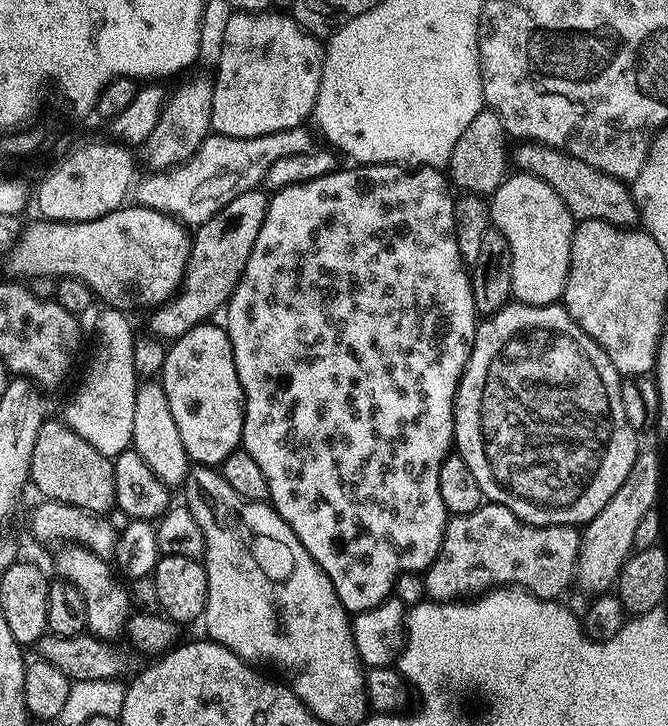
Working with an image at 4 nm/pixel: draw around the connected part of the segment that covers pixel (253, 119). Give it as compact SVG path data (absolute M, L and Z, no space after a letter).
M280 10L237 12L224 24L224 45L216 64L216 80L212 85L212 132L230 138L258 138L282 130L301 127L304 119L316 110L318 86L322 78L325 45Z

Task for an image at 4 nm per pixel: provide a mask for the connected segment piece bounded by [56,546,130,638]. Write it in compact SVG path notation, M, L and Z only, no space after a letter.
M74 546L60 551L62 552L56 556L56 568L60 571L57 573L73 583L84 597L88 619L87 631L101 638L116 638L119 632L121 635L130 615L130 592L125 585L124 588L120 585L121 577L114 571L113 565L85 548Z

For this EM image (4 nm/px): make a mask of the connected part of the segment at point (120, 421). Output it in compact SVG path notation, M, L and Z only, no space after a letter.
M111 306L103 309L100 316L100 345L96 348L96 357L88 364L88 373L72 400L72 405L62 413L63 419L71 426L79 436L86 438L94 450L98 450L104 456L116 457L129 448L134 434L134 398L138 387L138 374L134 370L134 358L132 357L132 324L127 320L125 313L119 308Z

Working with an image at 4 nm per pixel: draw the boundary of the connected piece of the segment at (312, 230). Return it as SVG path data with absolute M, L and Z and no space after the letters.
M366 164L363 166L352 166L352 169L341 167L335 172L326 174L322 178L314 178L305 184L295 184L273 191L271 193L268 209L266 210L266 222L262 222L262 230L258 233L258 239L254 241L254 250L250 250L250 258L246 262L246 270L234 290L234 294L228 299L226 313L228 321L226 327L228 337L234 350L234 366L238 370L240 385L244 391L244 438L242 441L243 451L258 462L262 474L266 478L268 487L268 500L276 513L283 518L294 530L298 542L306 546L310 558L318 562L318 566L330 578L342 606L349 614L365 612L374 606L378 606L383 600L392 595L392 588L396 579L403 572L423 573L434 562L438 550L442 546L444 528L449 522L450 513L442 502L442 494L438 490L438 470L442 468L442 462L453 451L454 437L454 414L452 413L452 402L456 399L456 391L460 385L460 379L464 373L464 367L468 361L468 355L472 353L474 338L476 337L476 326L478 313L474 306L474 294L472 293L472 277L469 269L462 262L458 254L458 242L456 241L456 200L452 196L453 189L450 181L439 168L426 168L423 166L408 167L398 164Z

